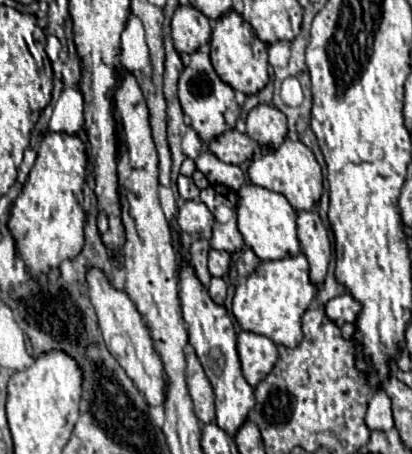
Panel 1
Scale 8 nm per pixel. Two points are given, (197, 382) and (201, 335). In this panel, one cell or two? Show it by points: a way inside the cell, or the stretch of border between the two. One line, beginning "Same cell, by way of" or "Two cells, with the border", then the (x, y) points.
Two cells, with the border (191, 349), (198, 355), (204, 372), (214, 389), (215, 423)

